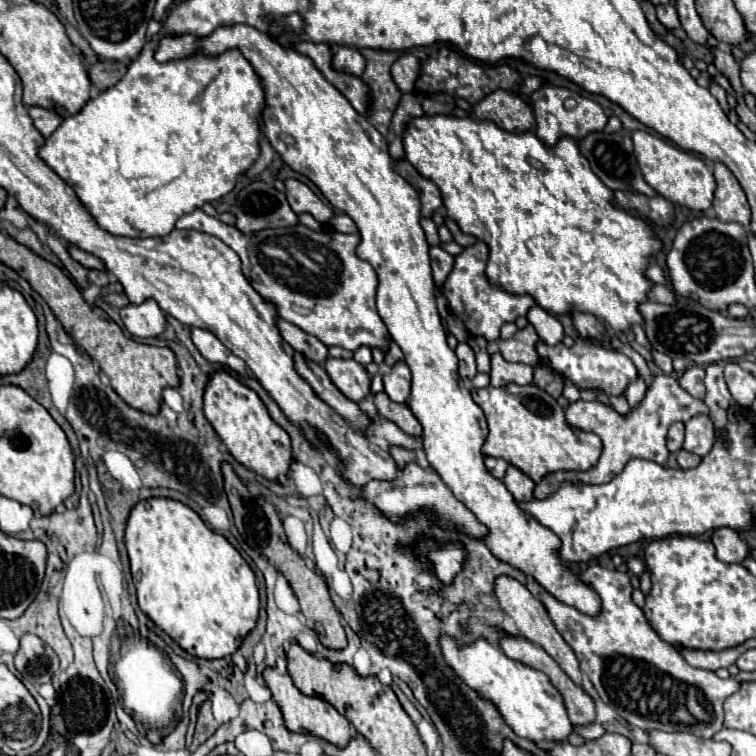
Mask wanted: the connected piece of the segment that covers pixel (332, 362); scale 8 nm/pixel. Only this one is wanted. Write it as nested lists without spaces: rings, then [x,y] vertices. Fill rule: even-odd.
[[[328,358],[324,362],[324,368],[346,398],[354,402],[362,402],[370,396],[370,374],[356,360]]]

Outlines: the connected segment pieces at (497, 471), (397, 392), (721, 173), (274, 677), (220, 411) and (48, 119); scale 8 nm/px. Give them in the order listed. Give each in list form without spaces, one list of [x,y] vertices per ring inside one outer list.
[[[486,458],[486,468],[490,470],[490,474],[494,474],[496,478],[504,478],[504,474],[506,474],[506,468],[508,468],[510,464],[506,462],[506,460],[502,460],[502,458]]]
[[[396,362],[384,378],[384,390],[394,402],[406,402],[410,396],[410,370],[404,362]]]
[[[714,164],[714,178],[716,178],[716,190],[714,190],[714,212],[716,218],[722,222],[738,222],[742,226],[750,224],[750,206],[746,200],[746,194],[734,174],[722,164]]]
[[[268,666],[262,672],[262,676],[264,676],[264,680],[266,680],[266,684],[268,684],[270,692],[272,692],[272,698],[278,702],[278,706],[280,706],[280,710],[284,714],[284,722],[286,722],[288,730],[292,730],[292,732],[310,732],[310,734],[314,734],[318,738],[324,738],[324,740],[328,740],[328,742],[332,742],[336,746],[346,746],[346,742],[350,740],[348,720],[330,702],[326,702],[320,696],[302,694],[294,686],[290,674],[280,674],[276,668]]]
[[[216,370],[210,374],[206,390],[204,390],[204,414],[214,426],[220,440],[226,444],[228,452],[246,468],[256,470],[264,478],[278,478],[280,474],[288,474],[292,448],[290,436],[270,418],[264,402],[258,394],[244,386],[234,374],[228,370]]]
[[[28,106],[26,108],[30,112],[30,116],[34,118],[34,126],[48,138],[64,120],[56,110],[52,108],[40,108],[40,106]]]

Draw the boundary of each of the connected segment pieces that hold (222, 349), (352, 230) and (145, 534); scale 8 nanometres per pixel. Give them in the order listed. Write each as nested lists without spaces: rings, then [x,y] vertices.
[[[192,328],[192,342],[196,344],[196,348],[206,360],[224,366],[232,372],[238,372],[240,376],[246,376],[246,364],[240,358],[236,358],[210,330]]]
[[[336,214],[332,220],[330,220],[330,226],[338,232],[348,232],[348,234],[356,234],[358,228],[356,224],[346,216],[346,214]]]
[[[158,496],[140,500],[132,508],[124,540],[130,556],[132,578],[138,590],[138,606],[142,612],[192,656],[232,656],[242,644],[242,638],[256,626],[260,610],[256,576],[238,550],[222,534],[210,530],[190,506]]]

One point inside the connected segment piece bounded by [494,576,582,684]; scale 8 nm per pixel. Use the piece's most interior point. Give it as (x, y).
(529, 614)

